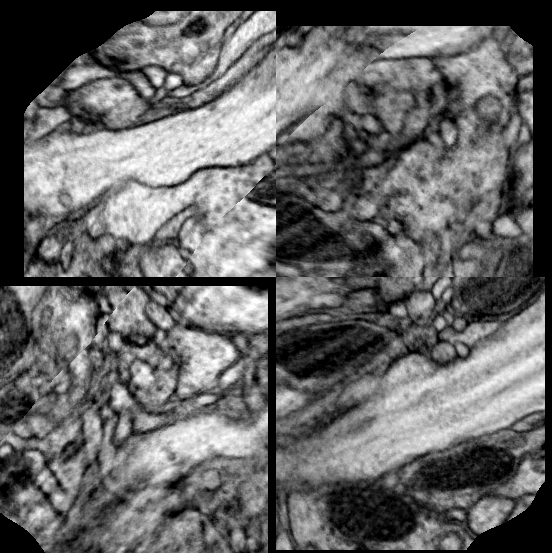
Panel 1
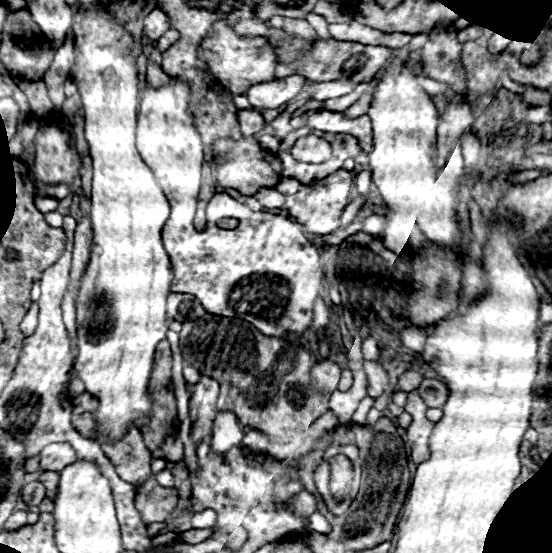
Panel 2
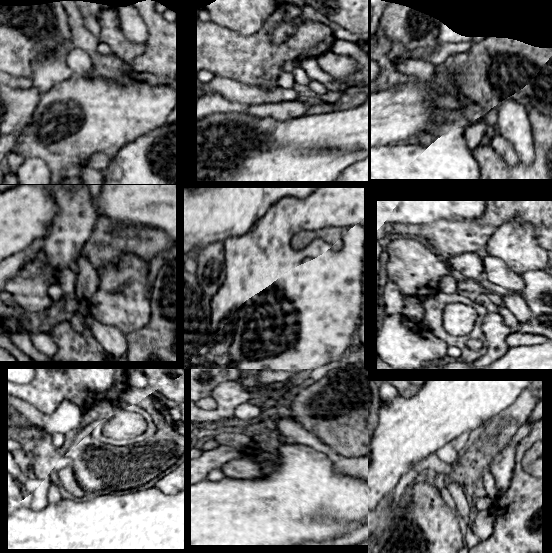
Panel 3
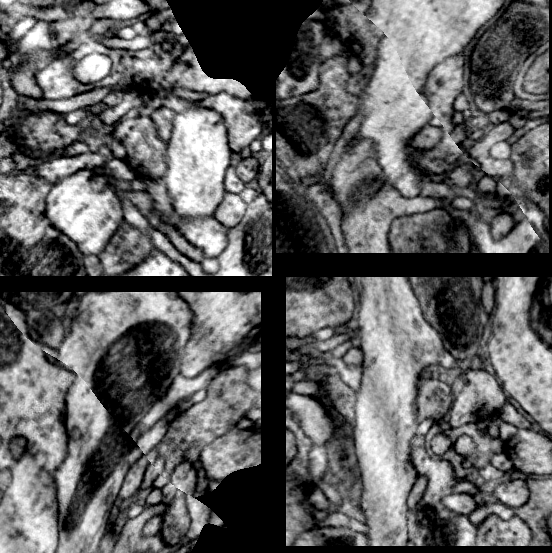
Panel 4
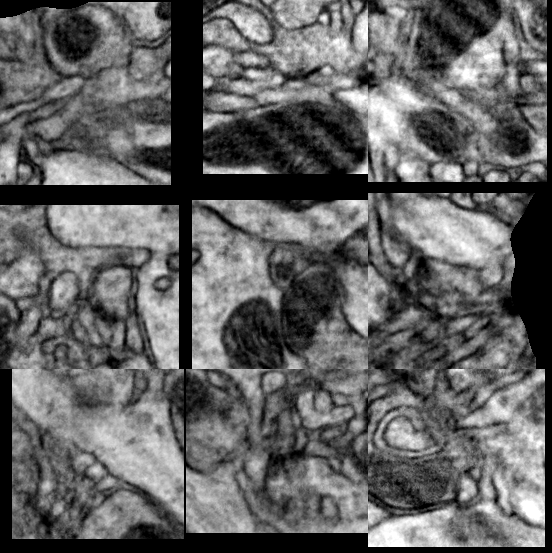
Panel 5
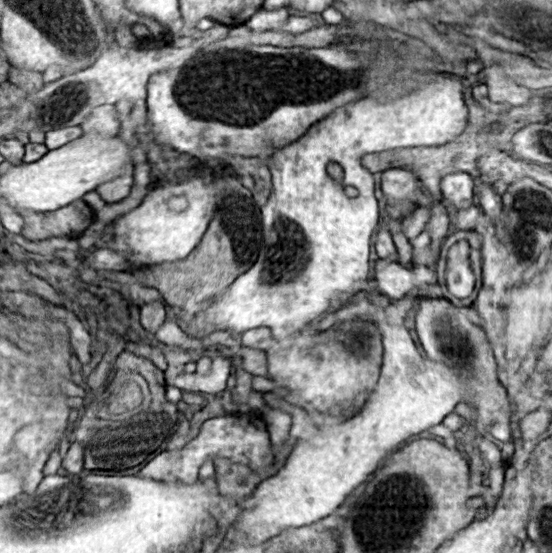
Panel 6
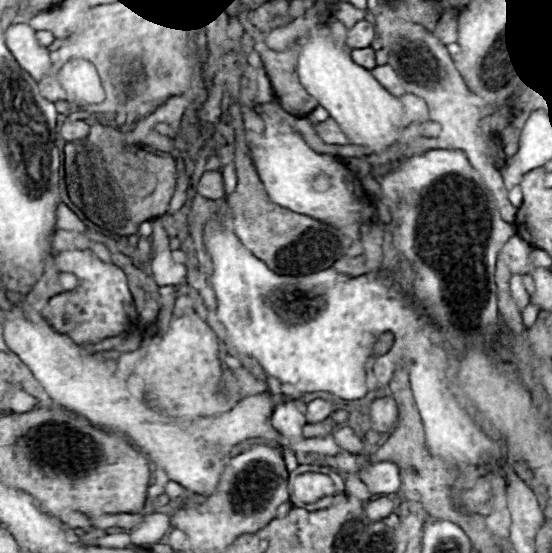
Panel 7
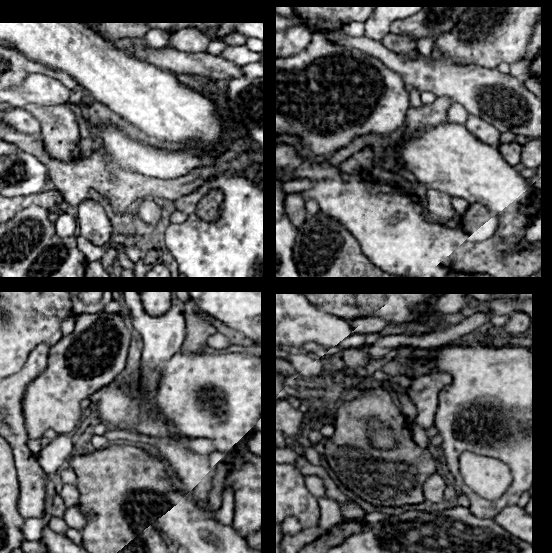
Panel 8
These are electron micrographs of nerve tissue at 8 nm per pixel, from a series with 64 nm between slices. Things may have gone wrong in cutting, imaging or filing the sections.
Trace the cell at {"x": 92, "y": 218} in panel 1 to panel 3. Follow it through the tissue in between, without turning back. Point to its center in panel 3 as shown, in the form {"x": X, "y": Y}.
{"x": 473, "y": 135}

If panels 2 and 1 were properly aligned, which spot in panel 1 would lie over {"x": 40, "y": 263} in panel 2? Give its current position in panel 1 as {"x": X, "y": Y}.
{"x": 214, "y": 46}

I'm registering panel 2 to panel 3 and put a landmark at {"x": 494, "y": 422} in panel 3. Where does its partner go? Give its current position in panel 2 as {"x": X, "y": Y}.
{"x": 447, "y": 129}

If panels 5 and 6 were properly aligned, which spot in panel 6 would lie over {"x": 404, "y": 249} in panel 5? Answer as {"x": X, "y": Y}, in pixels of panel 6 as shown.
{"x": 103, "y": 189}

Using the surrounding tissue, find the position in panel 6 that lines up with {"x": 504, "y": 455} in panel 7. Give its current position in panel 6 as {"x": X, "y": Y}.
{"x": 459, "y": 78}

